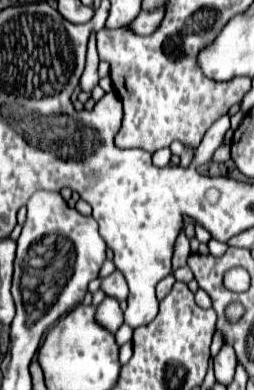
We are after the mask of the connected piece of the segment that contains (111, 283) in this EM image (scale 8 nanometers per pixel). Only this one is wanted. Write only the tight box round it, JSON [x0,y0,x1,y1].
[101,269,129,302]

